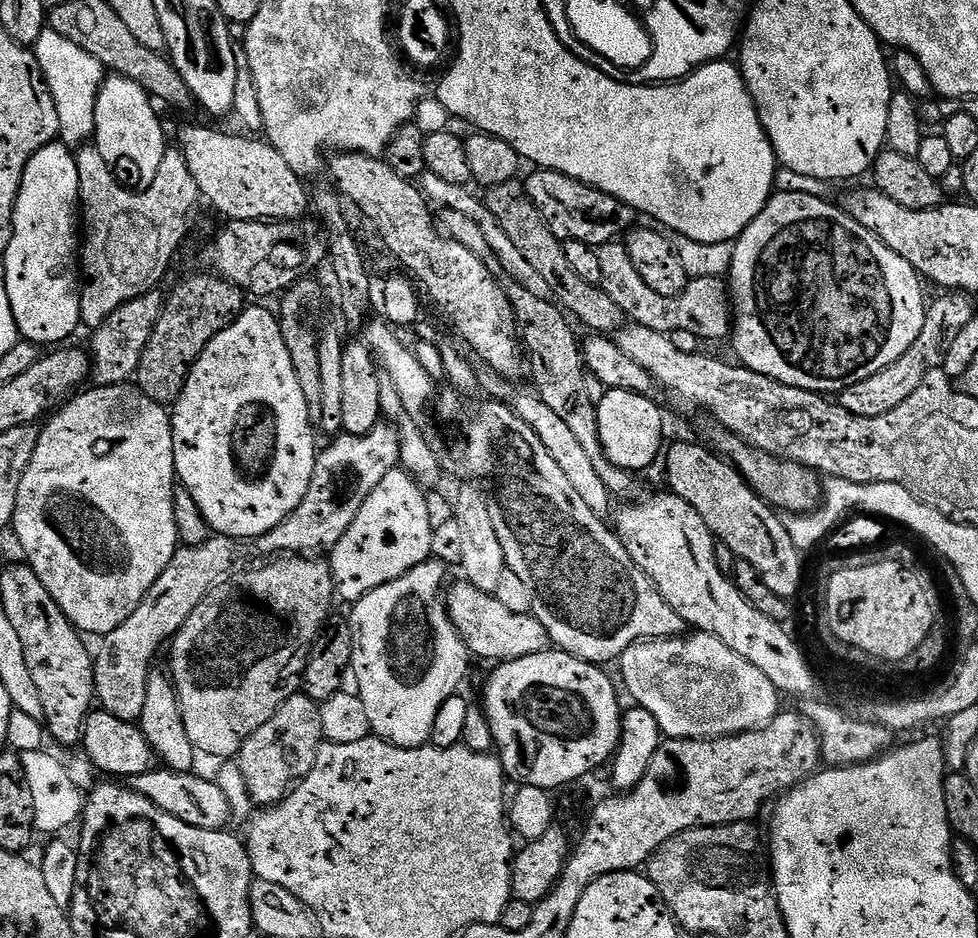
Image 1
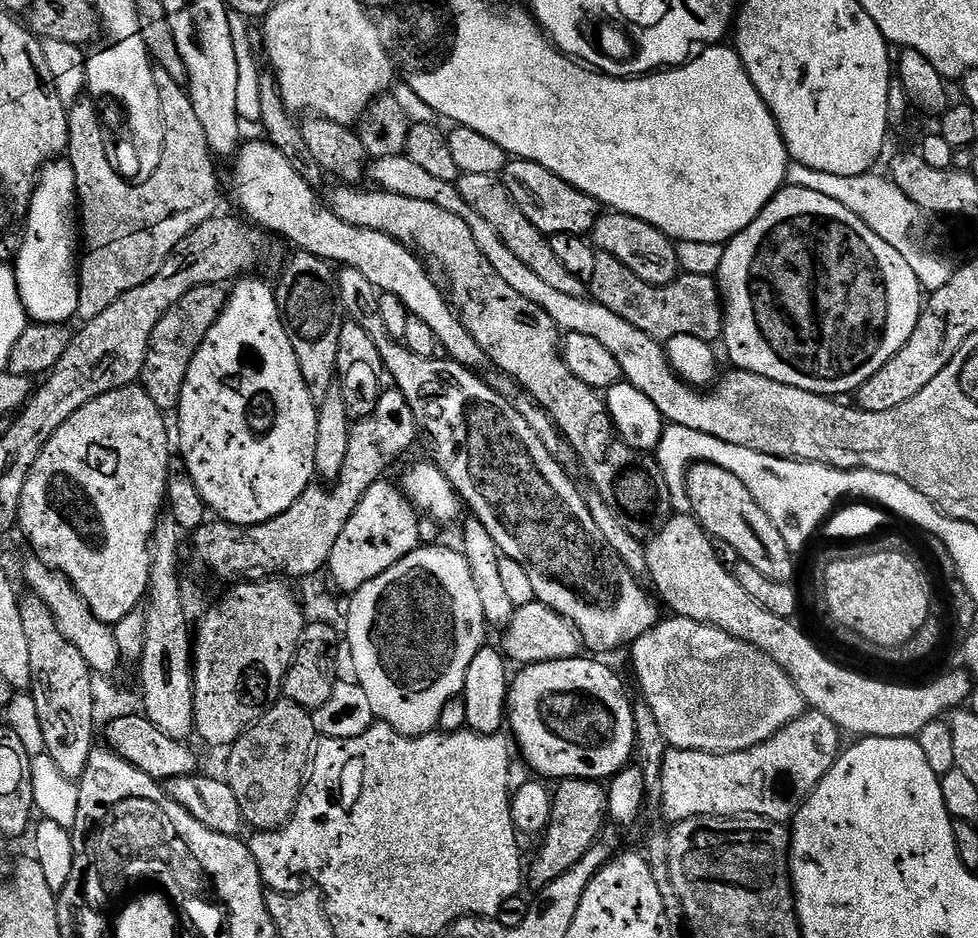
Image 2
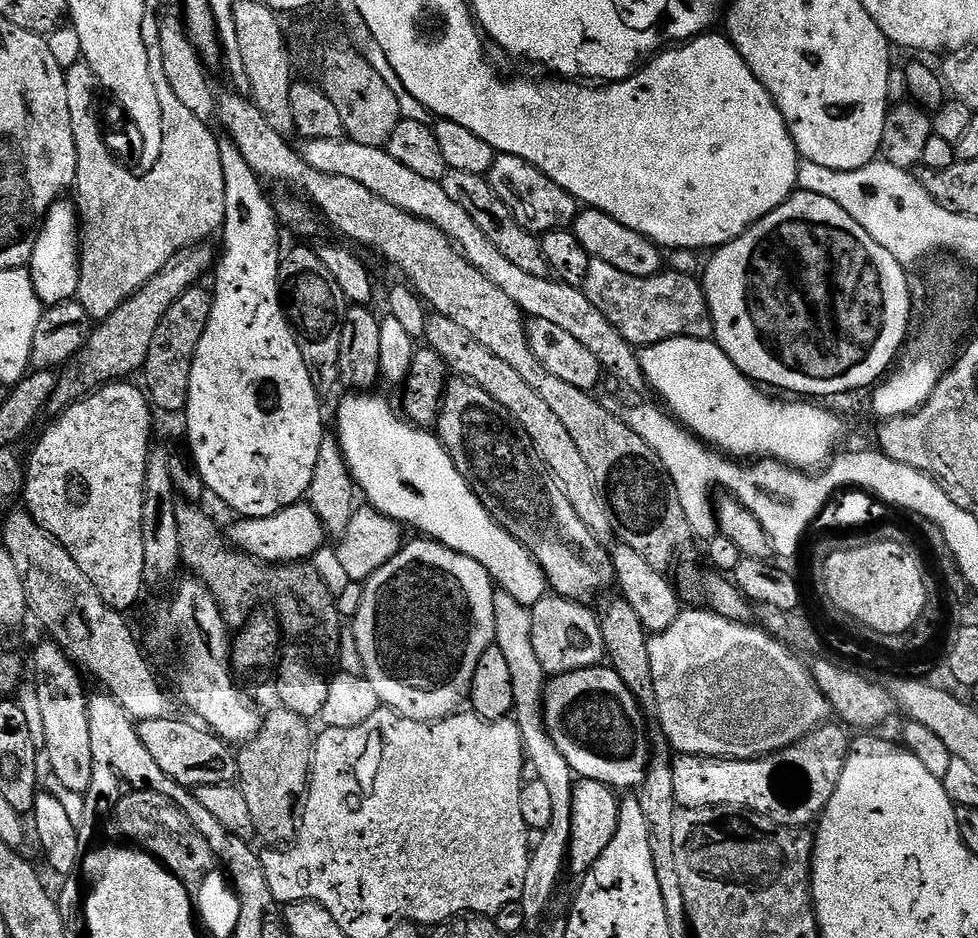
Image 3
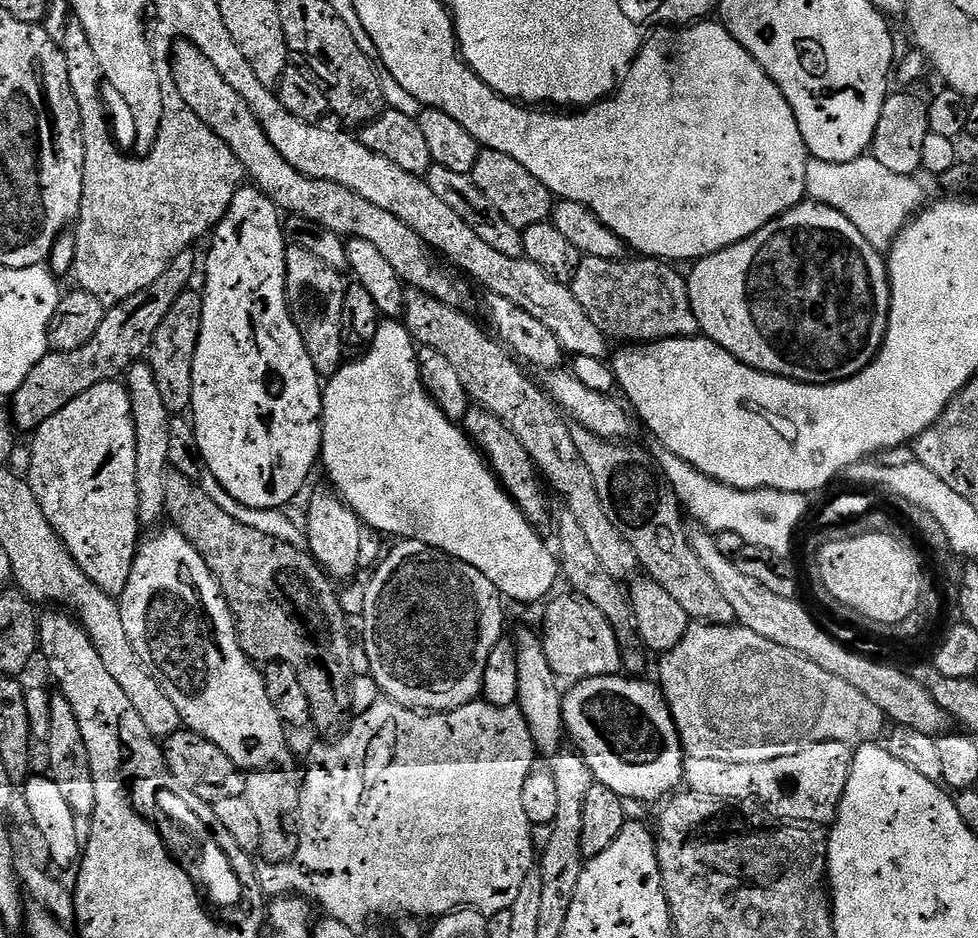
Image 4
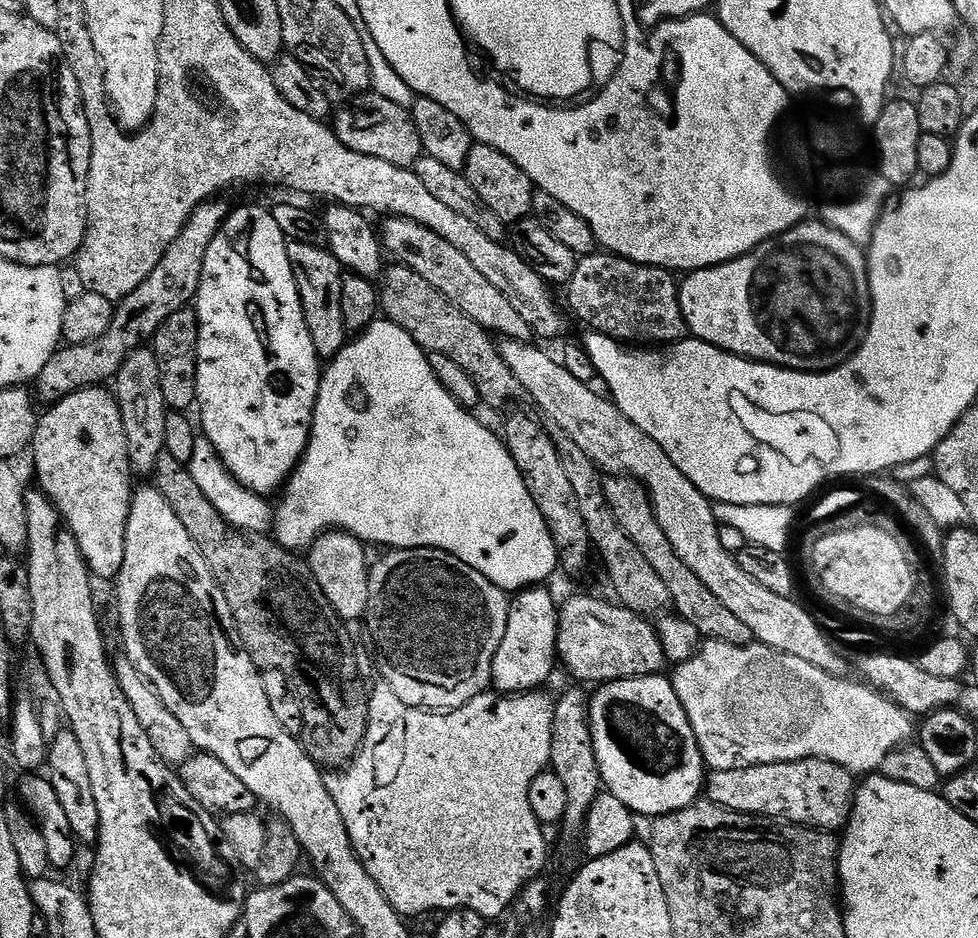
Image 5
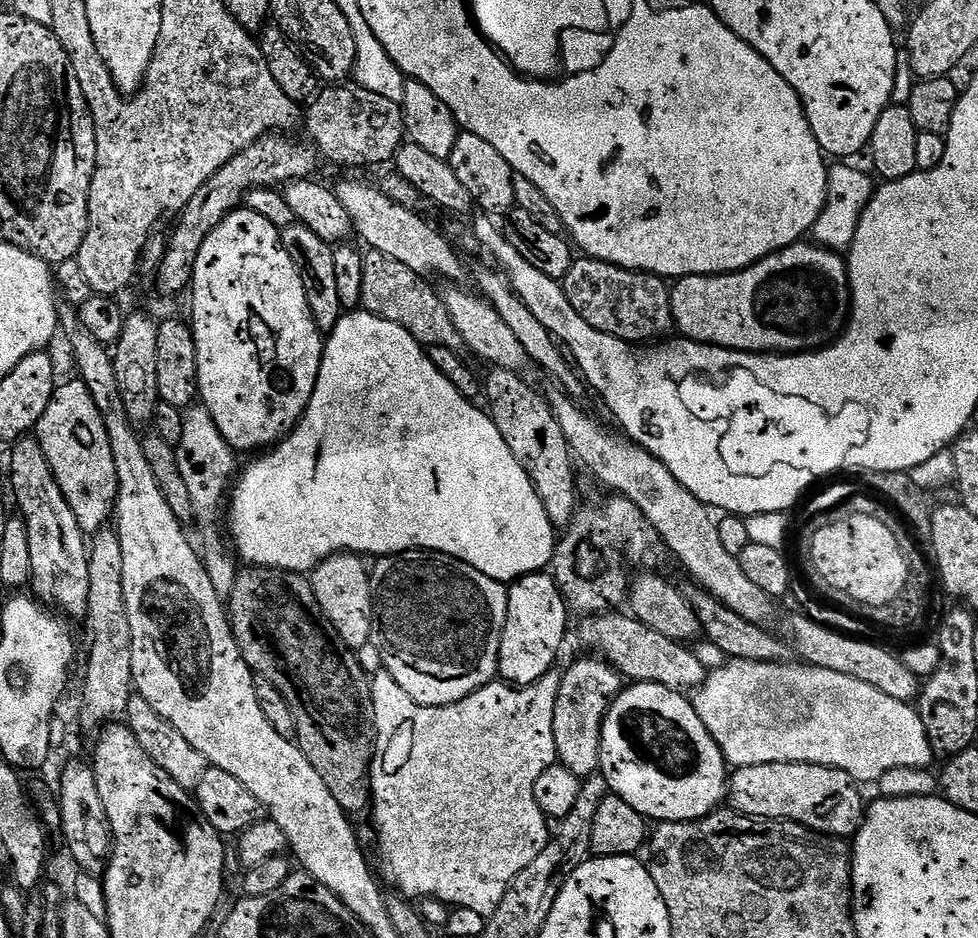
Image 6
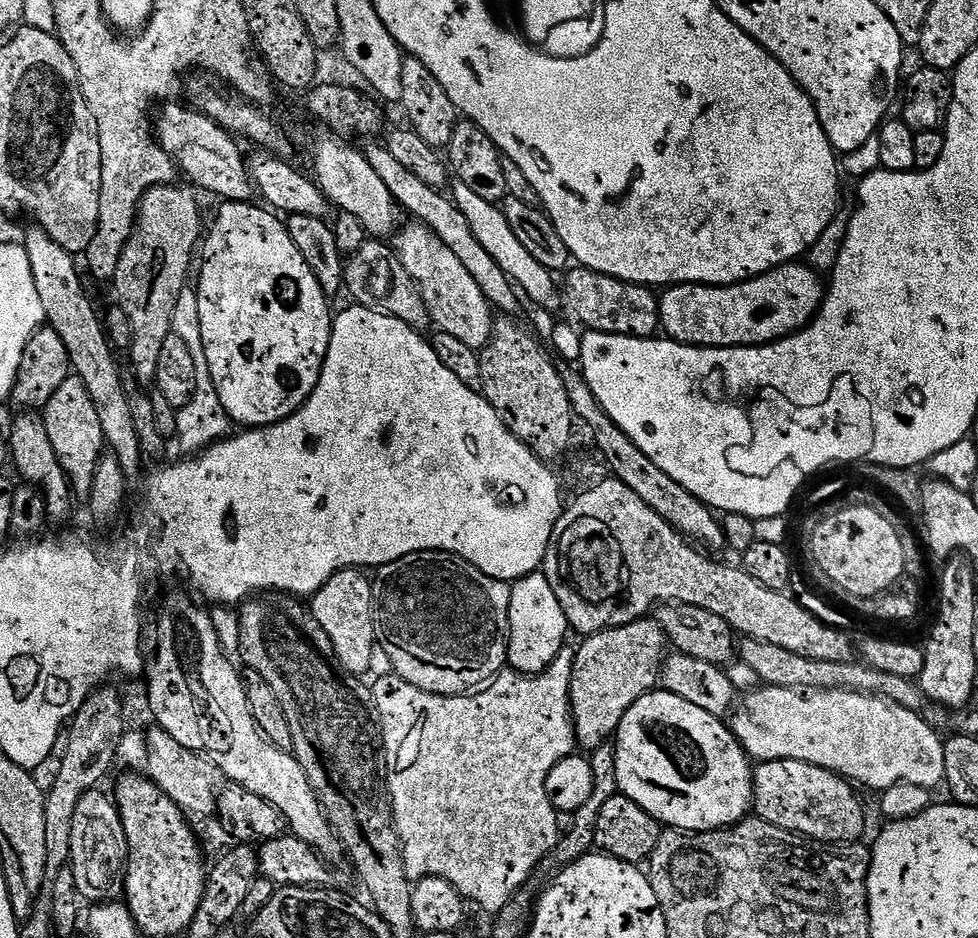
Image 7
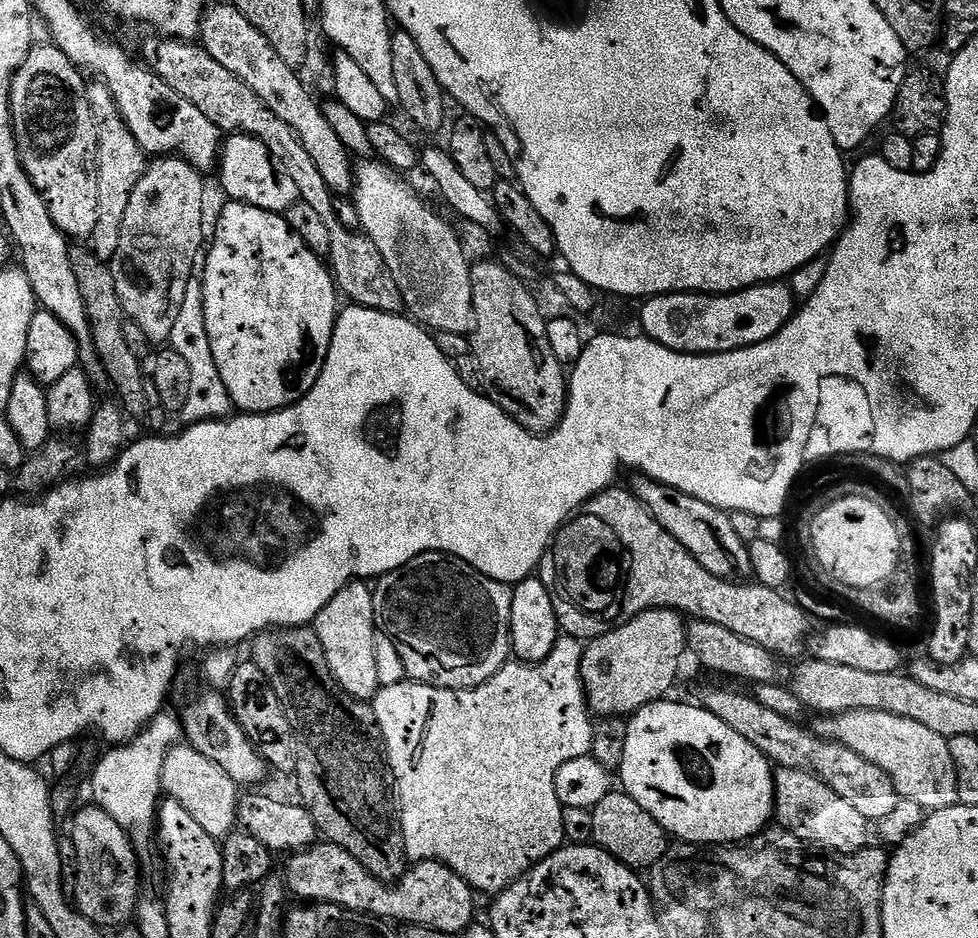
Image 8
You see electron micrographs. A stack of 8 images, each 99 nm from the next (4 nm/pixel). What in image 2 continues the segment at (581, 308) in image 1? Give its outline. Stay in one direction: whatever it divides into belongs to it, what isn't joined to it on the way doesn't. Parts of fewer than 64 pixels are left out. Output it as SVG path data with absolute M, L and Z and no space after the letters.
M463 174L455 186L458 194L462 194L462 198L470 202L472 208L478 210L478 214L482 214L482 218L486 218L490 226L494 226L494 230L498 230L498 238L502 238L502 242L510 246L514 258L519 258L522 266L530 266L530 270L534 270L534 274L538 274L538 278L545 280L553 290L571 296L585 295L586 285L578 278L574 278L574 274L569 274L566 266L558 262L558 258L554 258L554 250L550 250L548 237L538 230L538 226L534 226L534 222L530 222L530 218L526 218L526 214L522 214L522 210L518 210L514 198L510 198L510 190L506 190L500 176Z

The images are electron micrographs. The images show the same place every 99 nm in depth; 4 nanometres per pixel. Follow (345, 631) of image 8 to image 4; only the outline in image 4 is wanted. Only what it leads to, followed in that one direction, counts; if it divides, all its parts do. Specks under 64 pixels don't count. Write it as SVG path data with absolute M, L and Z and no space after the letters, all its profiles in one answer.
M323 486L308 500L307 551L318 561L321 568L332 577L333 581L348 580L362 568L362 538L366 535L365 525L355 510L331 487Z

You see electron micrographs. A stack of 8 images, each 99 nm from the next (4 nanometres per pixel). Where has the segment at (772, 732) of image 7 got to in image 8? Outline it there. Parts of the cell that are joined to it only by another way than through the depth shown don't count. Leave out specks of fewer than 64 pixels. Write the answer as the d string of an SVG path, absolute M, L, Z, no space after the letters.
M841 712L834 716L824 716L814 727L815 735L835 740L837 744L854 750L866 762L874 762L896 784L896 793L906 800L913 800L928 812L937 812L943 808L954 806L960 799L958 794L958 778L954 770L954 758L950 758L950 746L944 737L934 734L934 730L926 730L922 722L914 722L910 718L898 718L885 712Z

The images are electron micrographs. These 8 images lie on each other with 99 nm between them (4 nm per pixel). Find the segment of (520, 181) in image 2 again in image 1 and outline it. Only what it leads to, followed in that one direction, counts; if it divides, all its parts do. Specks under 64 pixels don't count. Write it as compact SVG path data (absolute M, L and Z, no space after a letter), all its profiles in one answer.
M532 170L528 180L523 181L523 186L525 194L546 222L546 226L550 226L550 230L562 242L577 240L593 246L611 244L617 238L623 237L637 223L636 209L626 202L561 172Z

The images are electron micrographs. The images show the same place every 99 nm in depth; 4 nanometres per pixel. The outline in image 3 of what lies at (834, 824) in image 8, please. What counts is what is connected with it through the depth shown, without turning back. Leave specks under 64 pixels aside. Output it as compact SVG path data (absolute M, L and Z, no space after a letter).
M832 723L821 724L798 744L754 760L677 755L672 765L677 805L757 812L791 828L819 821L821 812L830 802L830 794L834 794L834 786L838 786L838 778L842 778L850 747L850 736L843 732L845 729L839 723Z

